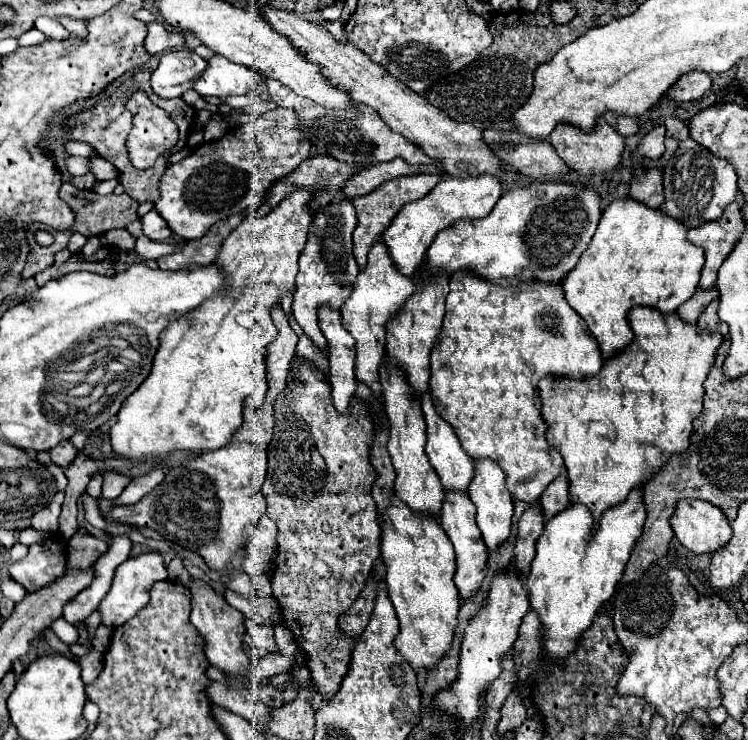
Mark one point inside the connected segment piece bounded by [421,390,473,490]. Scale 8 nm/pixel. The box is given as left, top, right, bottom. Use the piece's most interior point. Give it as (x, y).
(455, 469)

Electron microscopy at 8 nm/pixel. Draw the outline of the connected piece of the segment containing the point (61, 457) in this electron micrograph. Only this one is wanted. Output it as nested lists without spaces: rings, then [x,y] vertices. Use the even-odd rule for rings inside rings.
[[[63,440],[61,444],[57,444],[55,448],[49,450],[49,456],[51,456],[53,464],[57,464],[61,468],[69,468],[71,462],[75,460],[75,456],[77,456],[77,450],[69,440]]]

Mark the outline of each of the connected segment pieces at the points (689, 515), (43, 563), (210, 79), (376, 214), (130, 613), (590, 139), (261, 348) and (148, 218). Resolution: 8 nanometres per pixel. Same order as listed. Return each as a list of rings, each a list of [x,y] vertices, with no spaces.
[[[679,500],[671,516],[677,540],[691,552],[715,552],[731,540],[731,526],[725,514],[703,500]]]
[[[45,540],[42,545],[29,546],[29,554],[9,568],[11,578],[27,592],[37,592],[53,584],[67,570],[67,545],[58,540]]]
[[[211,56],[207,60],[207,70],[197,78],[193,90],[197,90],[203,98],[225,98],[233,94],[247,94],[257,82],[261,82],[261,76],[255,74],[255,70],[227,62],[227,58]]]
[[[423,172],[413,174],[413,176],[401,176],[401,178],[395,178],[391,182],[383,182],[371,194],[353,200],[353,204],[357,208],[357,218],[359,218],[359,224],[357,224],[355,232],[353,232],[353,244],[355,244],[353,254],[355,254],[355,260],[357,260],[357,264],[361,268],[367,264],[367,252],[369,252],[371,244],[375,244],[375,240],[383,234],[383,230],[389,228],[391,220],[401,210],[401,206],[405,206],[411,200],[419,200],[419,198],[427,196],[441,178],[443,178],[443,174],[423,174]]]
[[[159,552],[139,554],[135,558],[129,558],[127,562],[123,562],[115,570],[113,586],[99,606],[99,610],[103,614],[103,624],[109,626],[109,628],[115,628],[115,626],[121,626],[123,622],[127,622],[129,618],[133,618],[143,606],[147,606],[149,592],[151,592],[151,588],[157,580],[167,580],[167,568],[165,568],[163,556]]]
[[[597,118],[597,124],[591,132],[583,132],[571,124],[557,124],[555,130],[549,136],[551,146],[557,150],[559,158],[573,170],[591,174],[591,172],[607,172],[607,170],[615,170],[619,160],[621,160],[621,152],[625,148],[625,140],[617,134],[617,130],[613,130],[605,118]]]
[[[295,190],[293,194],[289,194],[287,198],[283,198],[283,202],[273,208],[267,216],[263,218],[253,217],[246,215],[243,222],[223,240],[221,244],[221,250],[219,250],[219,256],[215,258],[215,266],[225,274],[225,288],[223,288],[223,294],[219,296],[211,296],[207,298],[205,302],[201,302],[199,310],[191,310],[187,312],[183,318],[179,320],[173,320],[167,324],[167,328],[161,332],[159,336],[159,348],[157,348],[157,354],[155,354],[155,362],[153,362],[153,368],[151,368],[151,374],[147,376],[147,380],[123,402],[123,408],[119,410],[117,414],[117,424],[111,426],[111,444],[113,444],[113,452],[123,456],[123,458],[133,458],[137,462],[141,460],[147,460],[147,458],[157,458],[157,460],[165,460],[171,456],[171,452],[175,450],[187,450],[189,454],[197,454],[201,450],[215,450],[215,448],[221,448],[225,444],[231,442],[231,436],[233,432],[243,424],[243,418],[245,418],[245,398],[249,394],[252,396],[252,402],[254,407],[259,408],[262,406],[265,394],[267,392],[267,382],[265,382],[265,366],[263,366],[263,354],[265,354],[265,348],[269,342],[273,342],[277,338],[277,328],[271,320],[271,306],[279,304],[283,294],[287,290],[295,290],[295,276],[297,276],[297,260],[299,260],[299,254],[305,246],[305,238],[307,238],[307,228],[311,224],[311,214],[309,214],[309,204],[311,196],[309,194],[303,194],[299,190]]]
[[[153,208],[143,216],[143,234],[155,242],[163,242],[171,236],[171,230],[167,222],[159,216],[159,212]]]

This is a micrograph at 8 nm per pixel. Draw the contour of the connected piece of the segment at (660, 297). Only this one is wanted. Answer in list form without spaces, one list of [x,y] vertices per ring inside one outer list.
[[[617,198],[605,208],[597,232],[593,234],[593,240],[583,252],[579,264],[565,276],[563,280],[565,298],[571,304],[571,308],[585,318],[589,330],[599,342],[603,358],[609,358],[617,354],[617,350],[623,350],[633,338],[627,322],[629,308],[633,308],[635,304],[643,304],[657,308],[663,314],[675,312],[679,304],[689,300],[695,288],[699,286],[699,274],[703,262],[705,262],[703,248],[693,246],[689,242],[687,228],[681,222],[675,222],[663,210],[651,210],[647,206],[641,206],[639,200]]]

